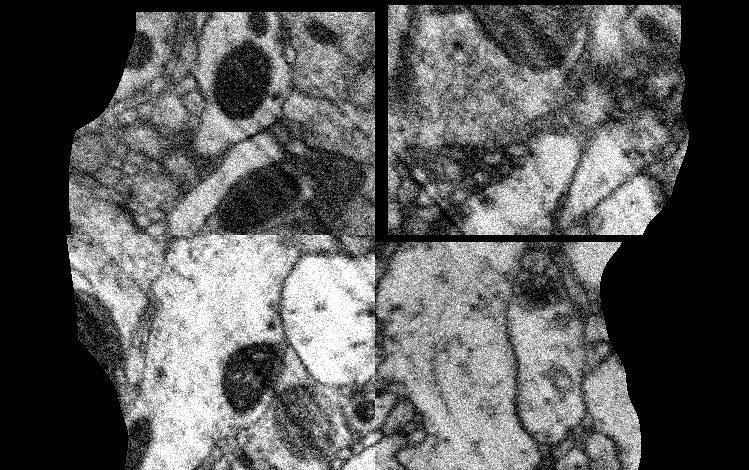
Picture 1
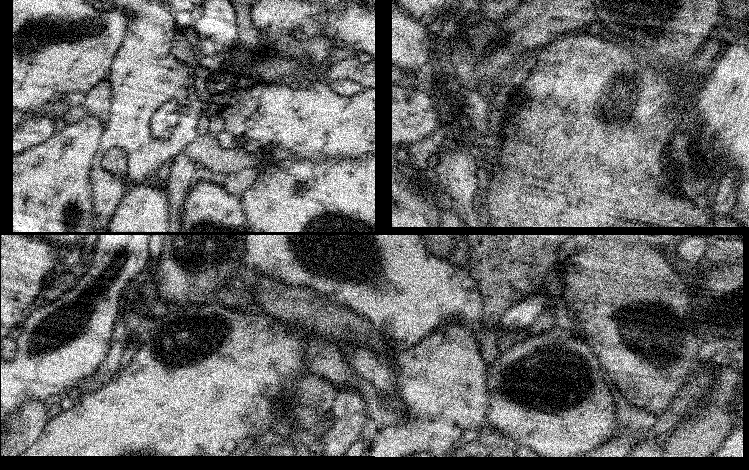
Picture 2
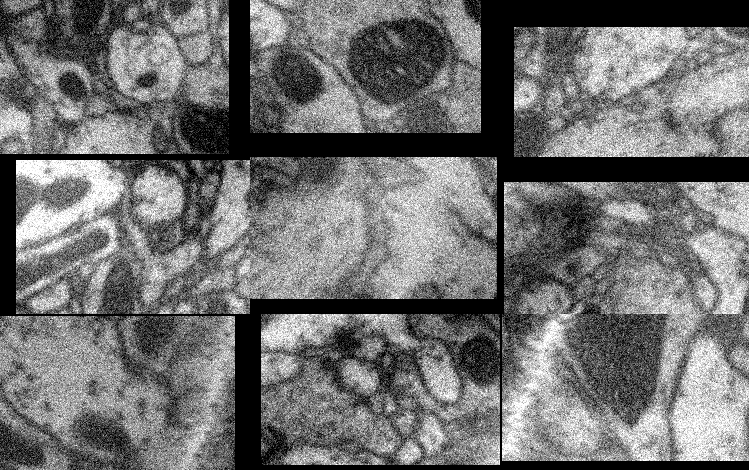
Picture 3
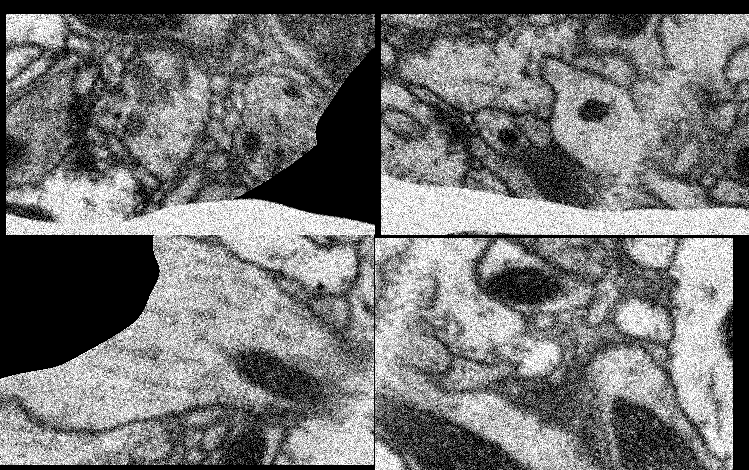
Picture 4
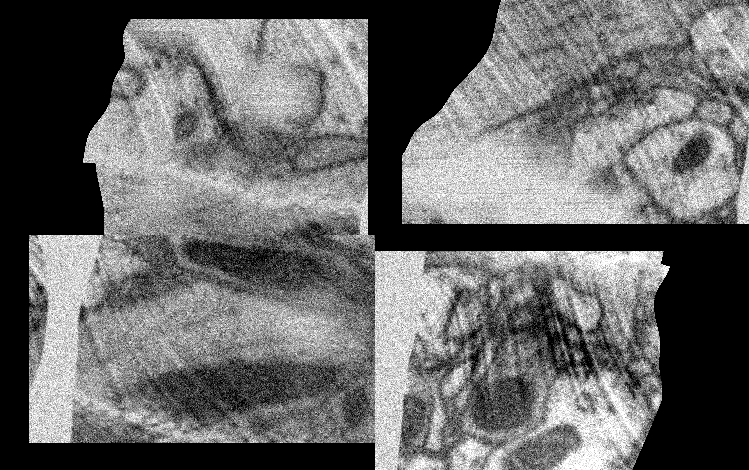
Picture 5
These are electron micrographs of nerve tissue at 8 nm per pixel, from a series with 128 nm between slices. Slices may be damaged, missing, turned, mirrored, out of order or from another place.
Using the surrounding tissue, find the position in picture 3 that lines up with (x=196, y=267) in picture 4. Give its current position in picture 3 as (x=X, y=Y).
(x=326, y=290)

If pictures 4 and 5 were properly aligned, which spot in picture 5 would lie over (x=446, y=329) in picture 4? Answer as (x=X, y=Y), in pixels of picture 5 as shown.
(x=344, y=120)

